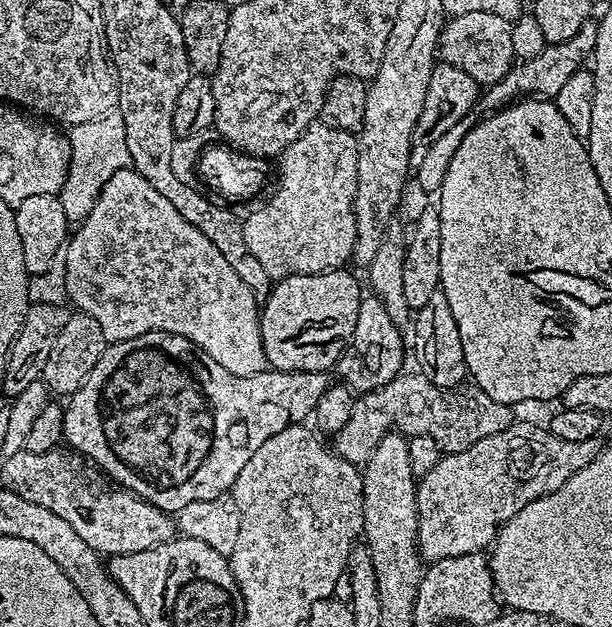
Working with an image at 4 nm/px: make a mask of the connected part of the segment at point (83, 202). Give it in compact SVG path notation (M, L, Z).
M116 110L106 112L101 118L93 118L93 122L72 124L67 132L67 141L71 147L69 174L58 198L65 210L67 221L78 222L86 218L89 210L93 210L109 178L130 165L129 146L125 142L125 118L121 118L121 114Z

